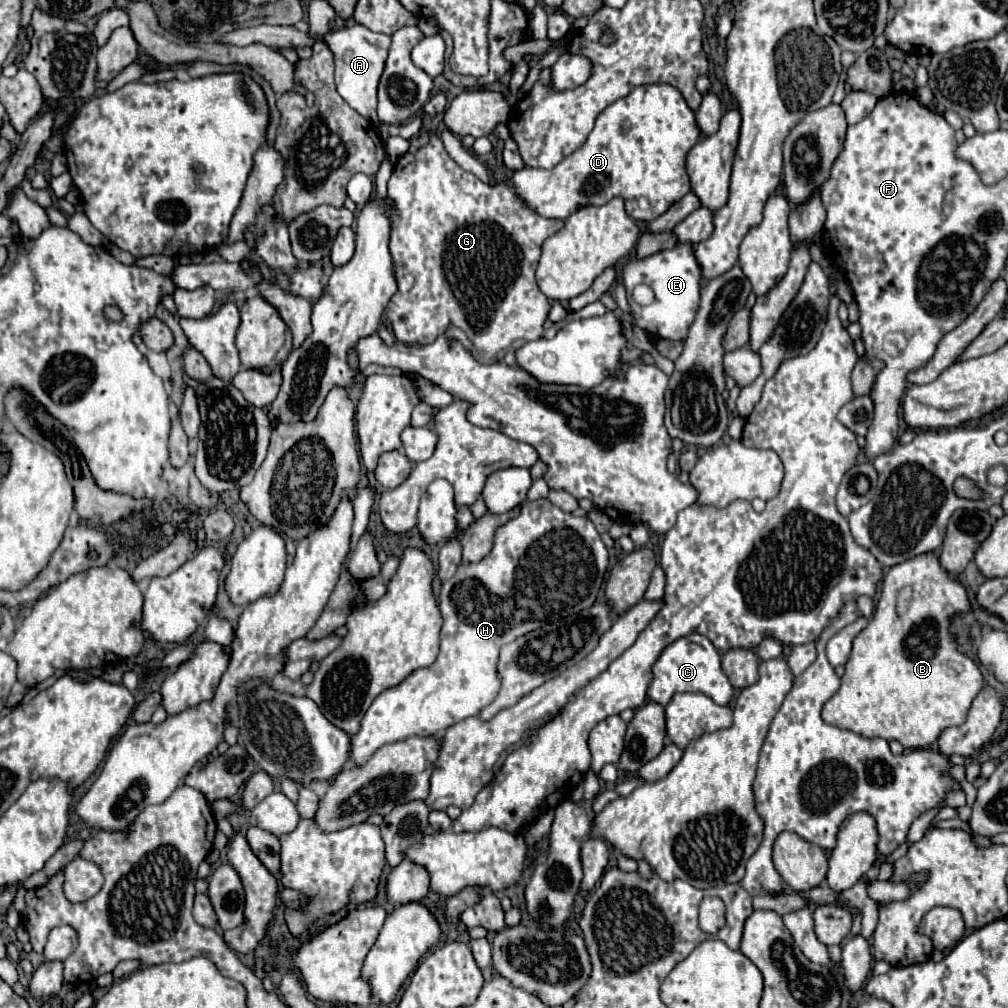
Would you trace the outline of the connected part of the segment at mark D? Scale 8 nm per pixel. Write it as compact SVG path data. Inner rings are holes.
M642 85L608 105L584 145L554 169L514 171L514 191L532 211L548 219L566 219L580 207L606 205L610 199L622 197L632 219L652 221L690 191L684 161L698 139L694 113L676 87ZM622 123L630 123L630 127L622 131Z

